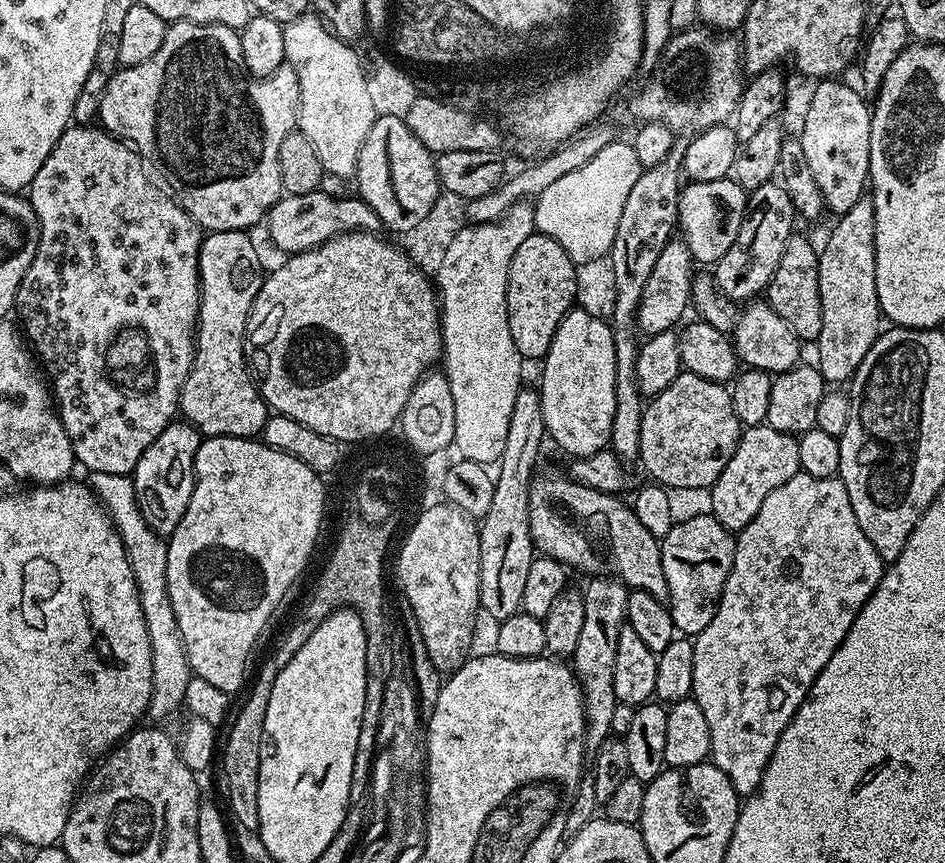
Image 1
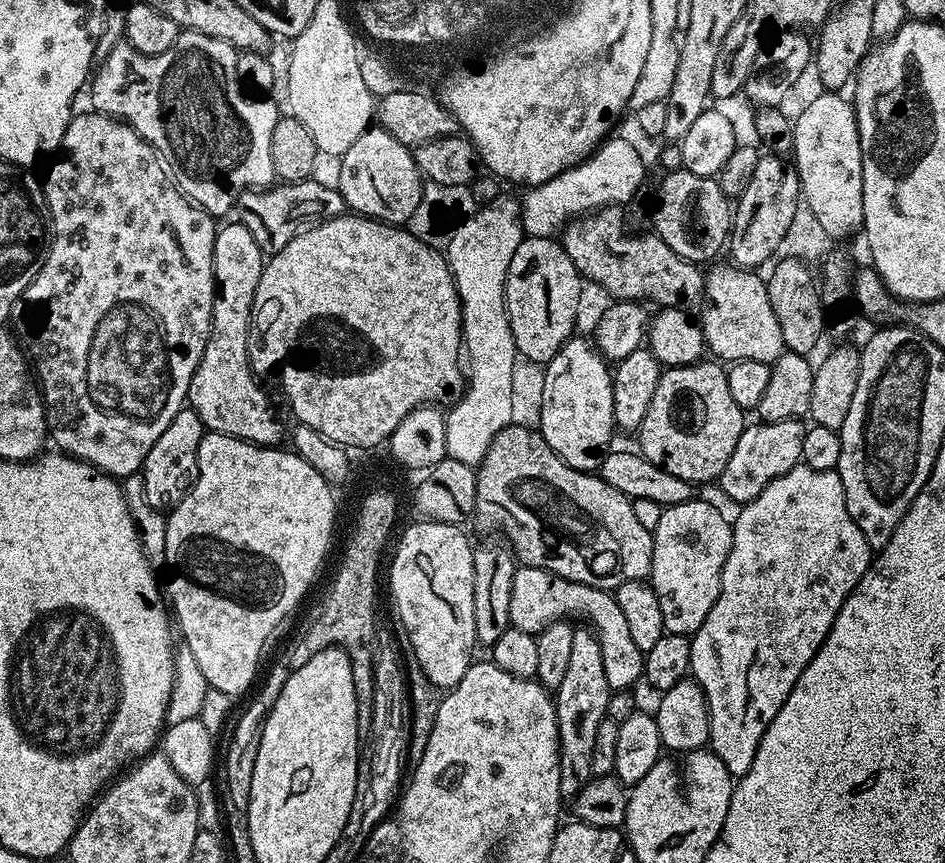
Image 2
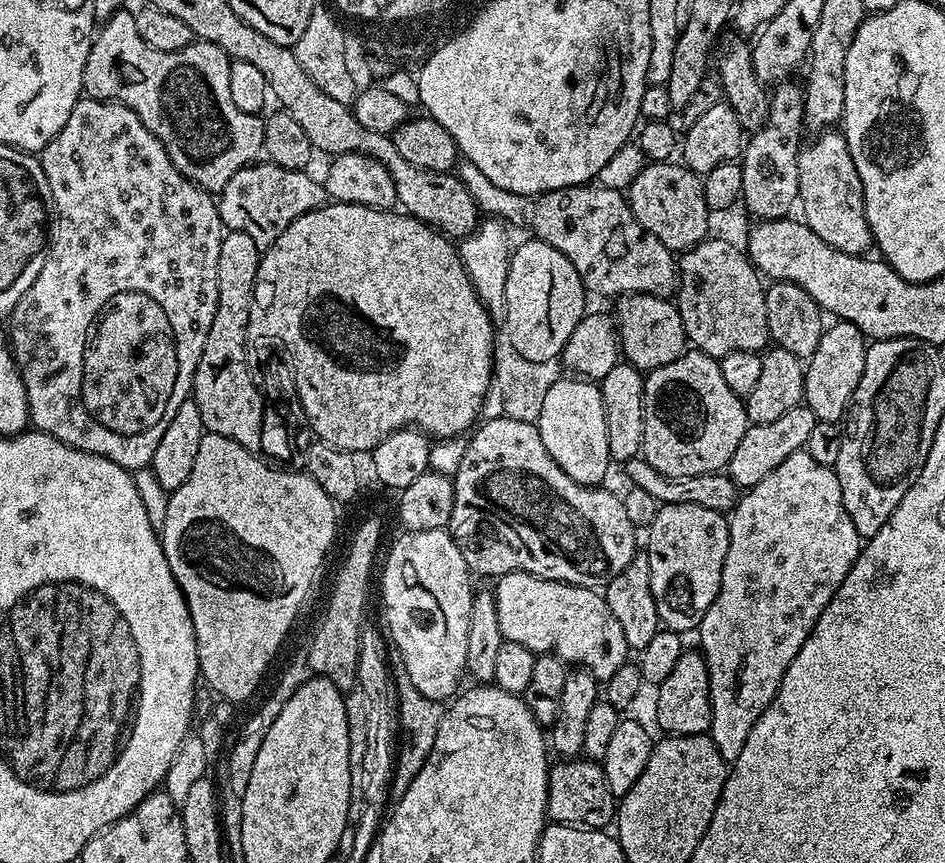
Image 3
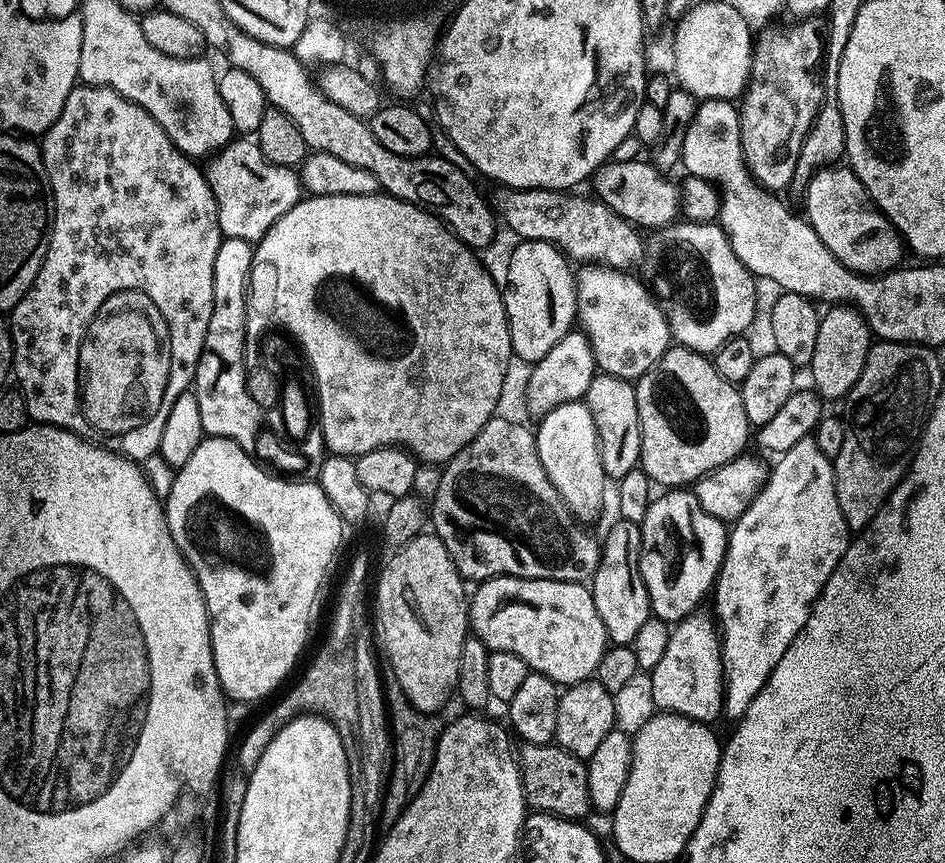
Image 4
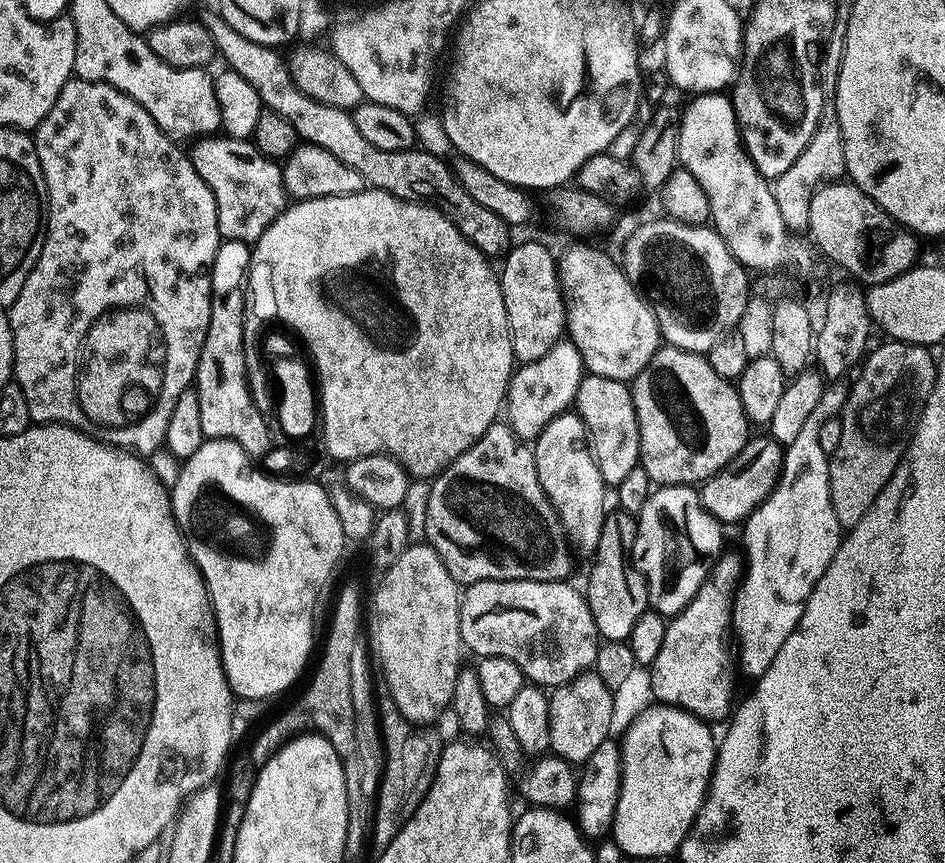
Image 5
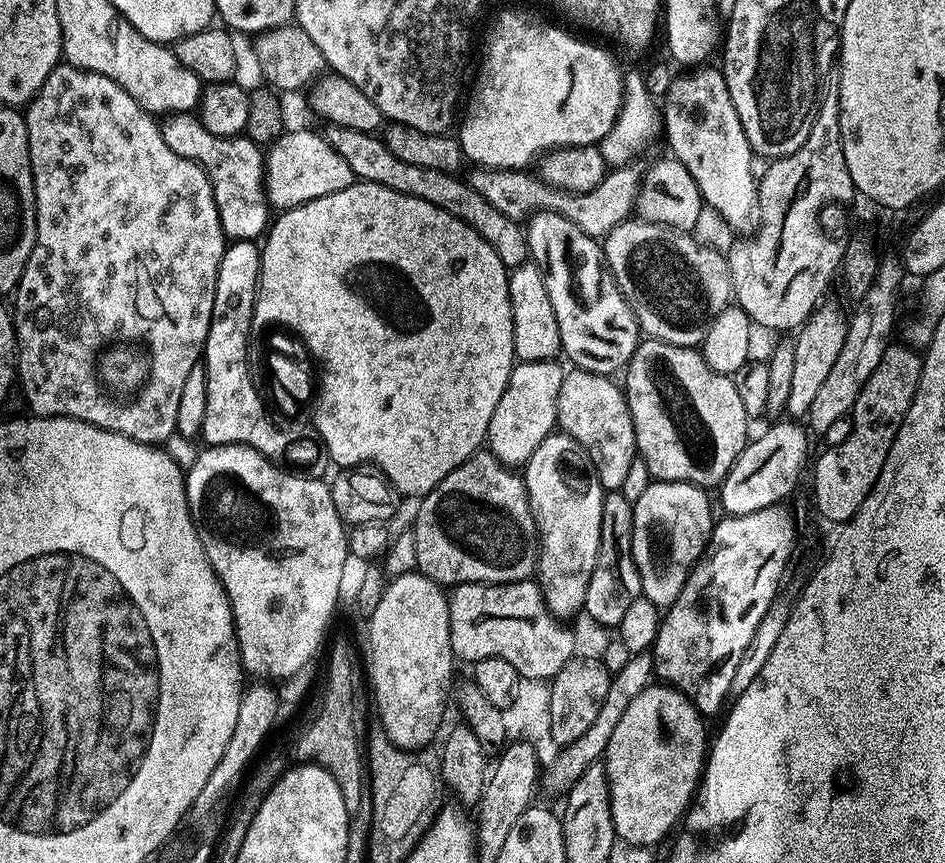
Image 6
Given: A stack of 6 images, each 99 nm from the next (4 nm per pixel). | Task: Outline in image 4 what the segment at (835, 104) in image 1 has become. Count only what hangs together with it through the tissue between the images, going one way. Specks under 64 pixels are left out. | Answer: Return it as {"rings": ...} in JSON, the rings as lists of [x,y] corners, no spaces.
{"rings":[[[851,167],[824,168],[812,176],[804,196],[806,219],[826,250],[852,272],[875,277],[901,267],[906,245],[888,217],[873,204]]]}

